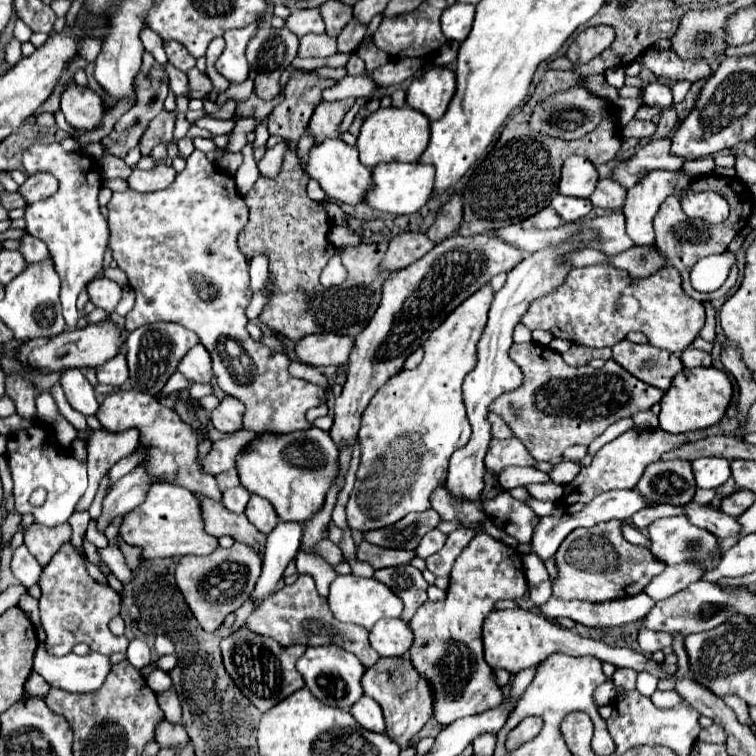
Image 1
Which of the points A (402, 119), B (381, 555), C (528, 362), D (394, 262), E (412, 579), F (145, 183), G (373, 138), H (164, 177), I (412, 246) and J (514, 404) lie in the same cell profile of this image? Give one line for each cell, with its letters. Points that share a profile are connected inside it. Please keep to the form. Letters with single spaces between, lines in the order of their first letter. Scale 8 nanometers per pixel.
A G
B
C J
D I
E
F H

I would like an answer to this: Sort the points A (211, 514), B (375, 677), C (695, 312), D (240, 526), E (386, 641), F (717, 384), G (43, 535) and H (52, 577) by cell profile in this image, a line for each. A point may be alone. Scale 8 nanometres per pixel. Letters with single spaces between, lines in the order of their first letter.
A D
B
C
E
F
G
H

